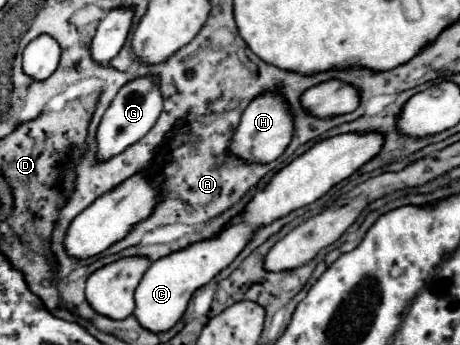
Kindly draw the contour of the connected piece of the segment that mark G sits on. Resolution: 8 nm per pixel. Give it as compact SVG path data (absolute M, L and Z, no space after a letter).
M152 76L136 78L136 80L128 82L126 86L122 86L120 92L116 94L116 98L112 100L112 104L108 106L108 110L104 112L102 122L96 130L98 152L94 154L94 158L98 162L106 162L112 156L124 152L130 144L138 142L156 124L156 118L160 116L160 110L162 110L162 98L160 98L156 78L152 78Z

